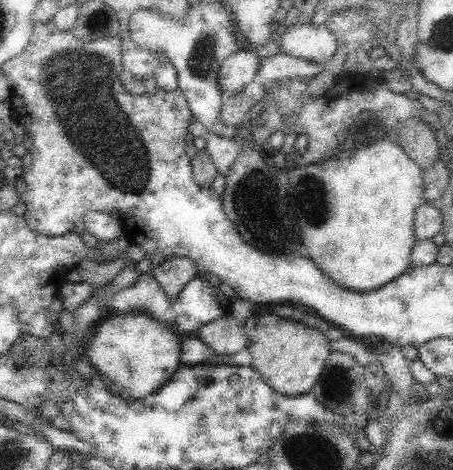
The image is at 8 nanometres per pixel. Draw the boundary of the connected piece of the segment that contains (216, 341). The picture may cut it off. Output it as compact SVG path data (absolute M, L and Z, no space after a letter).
M222 317L203 325L198 330L198 337L215 355L236 355L249 347L248 331L240 329L234 317Z

